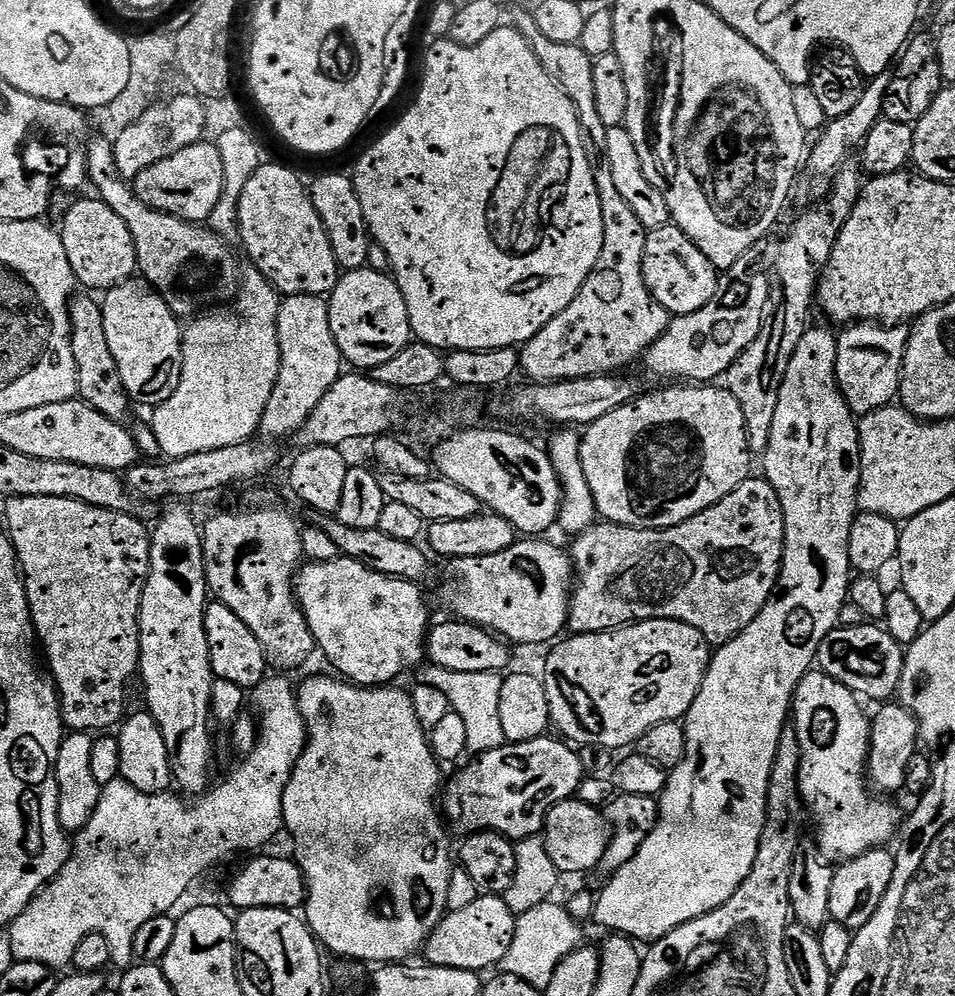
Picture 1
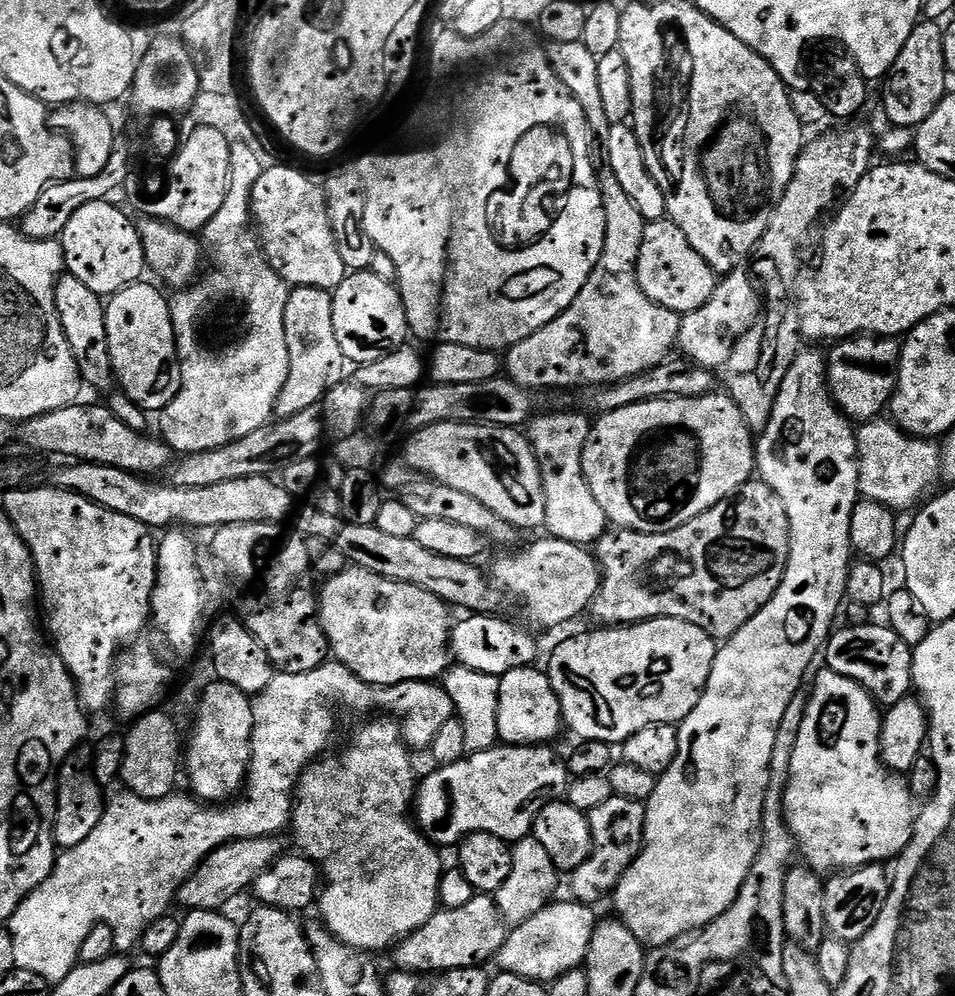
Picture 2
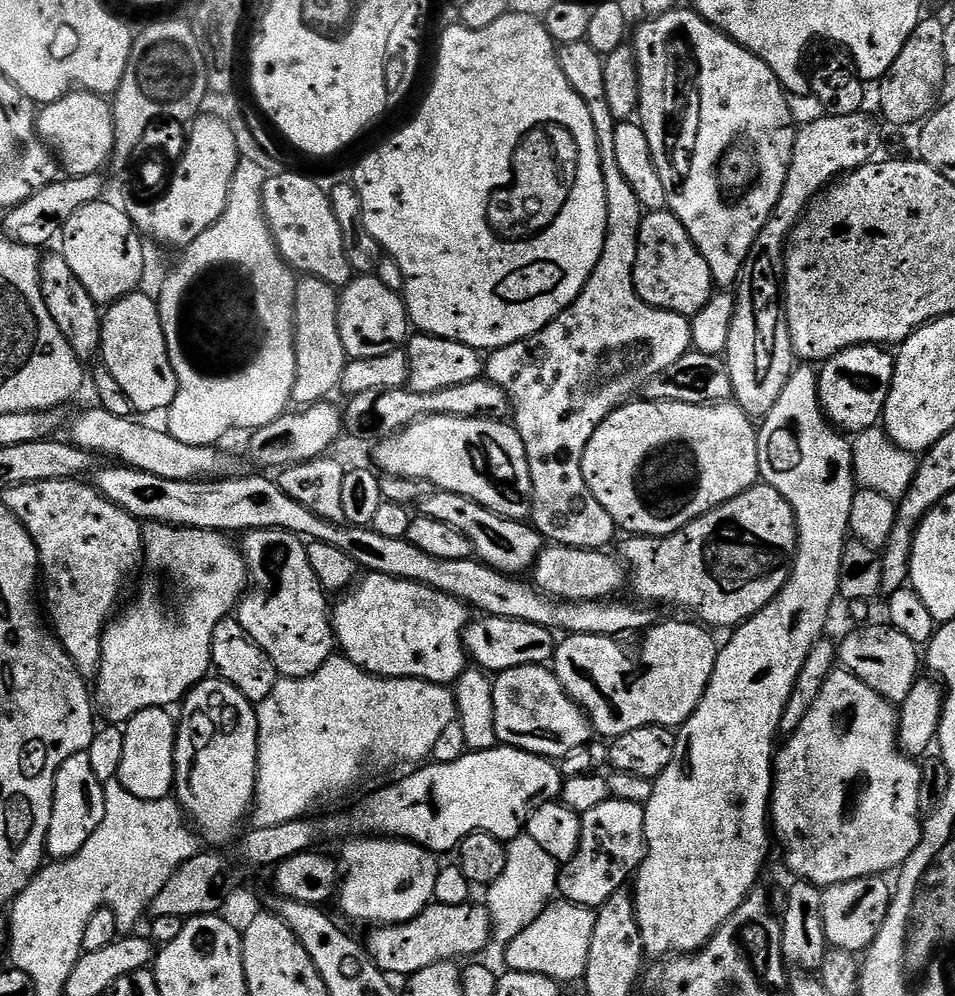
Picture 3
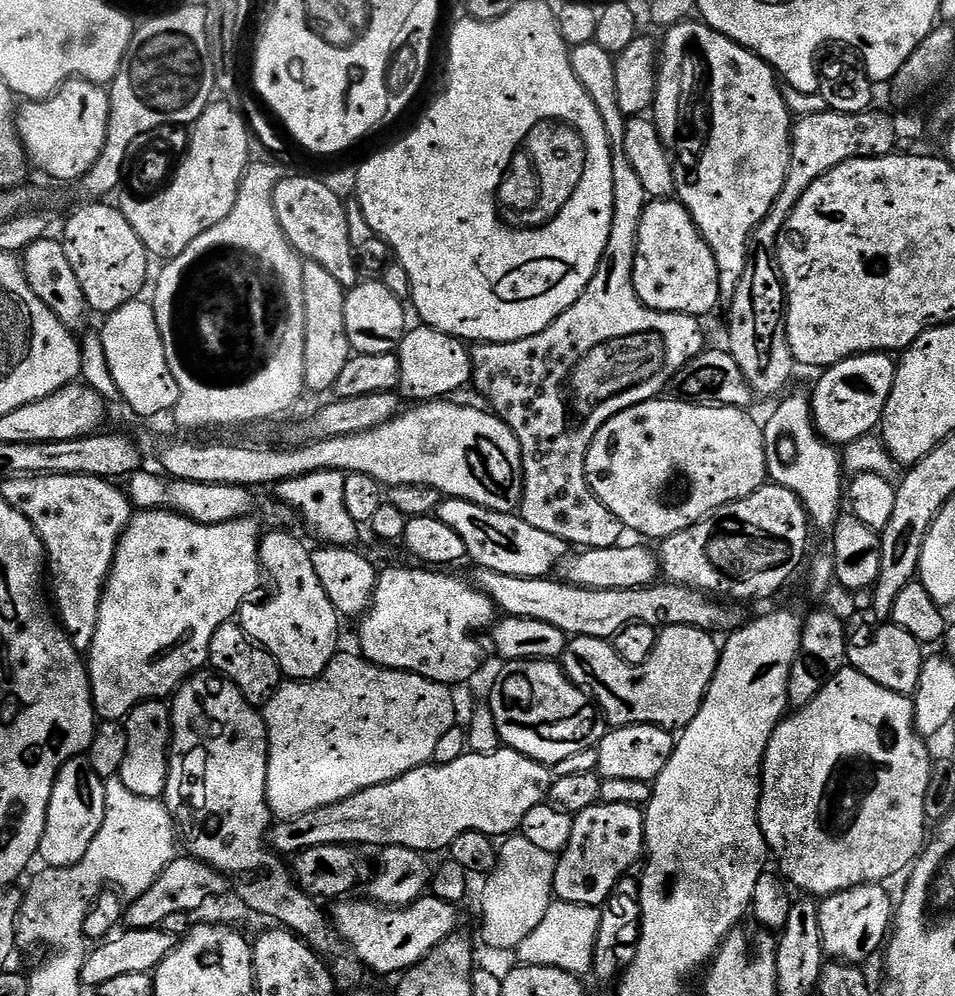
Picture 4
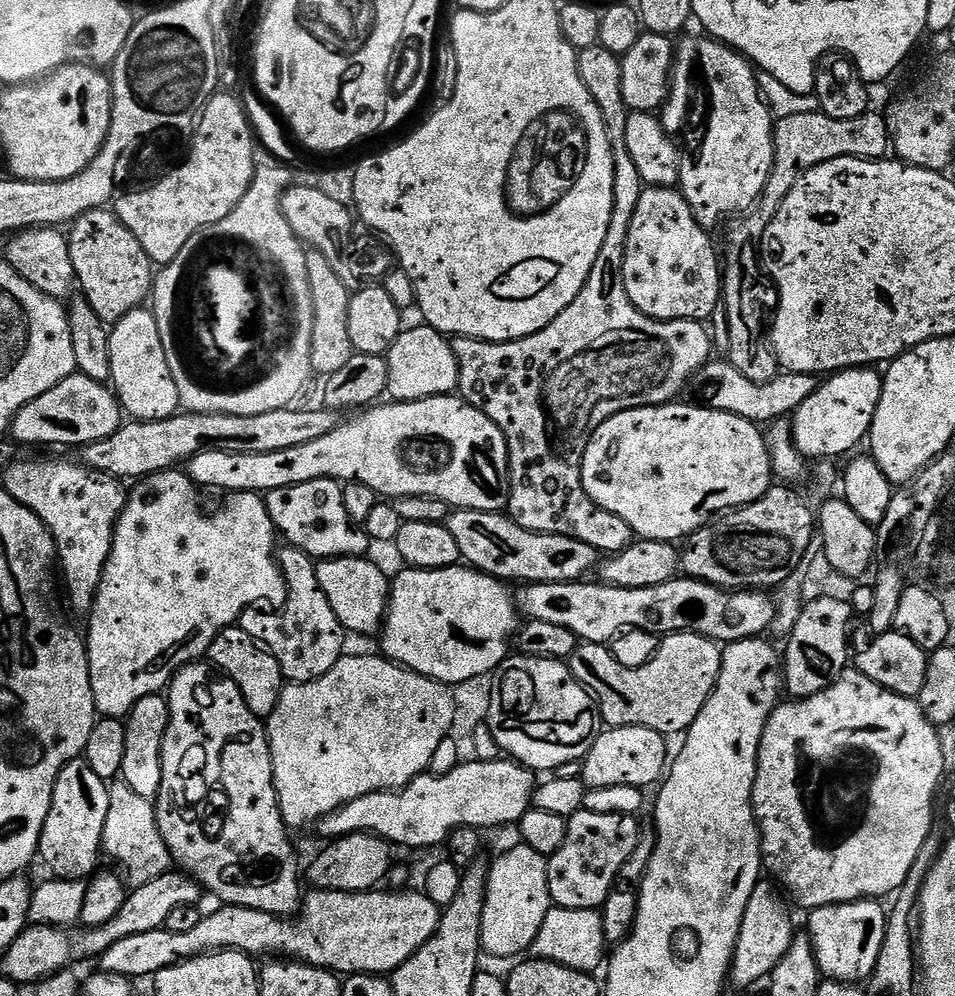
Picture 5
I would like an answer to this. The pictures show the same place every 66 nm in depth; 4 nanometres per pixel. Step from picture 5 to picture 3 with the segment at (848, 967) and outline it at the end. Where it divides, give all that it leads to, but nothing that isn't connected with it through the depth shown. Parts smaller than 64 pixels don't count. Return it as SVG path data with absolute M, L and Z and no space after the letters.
M863 876L823 889L822 918L831 947L857 954L868 951L874 938L878 938L878 930L888 916L888 907L892 905L893 889L886 881L884 876Z

